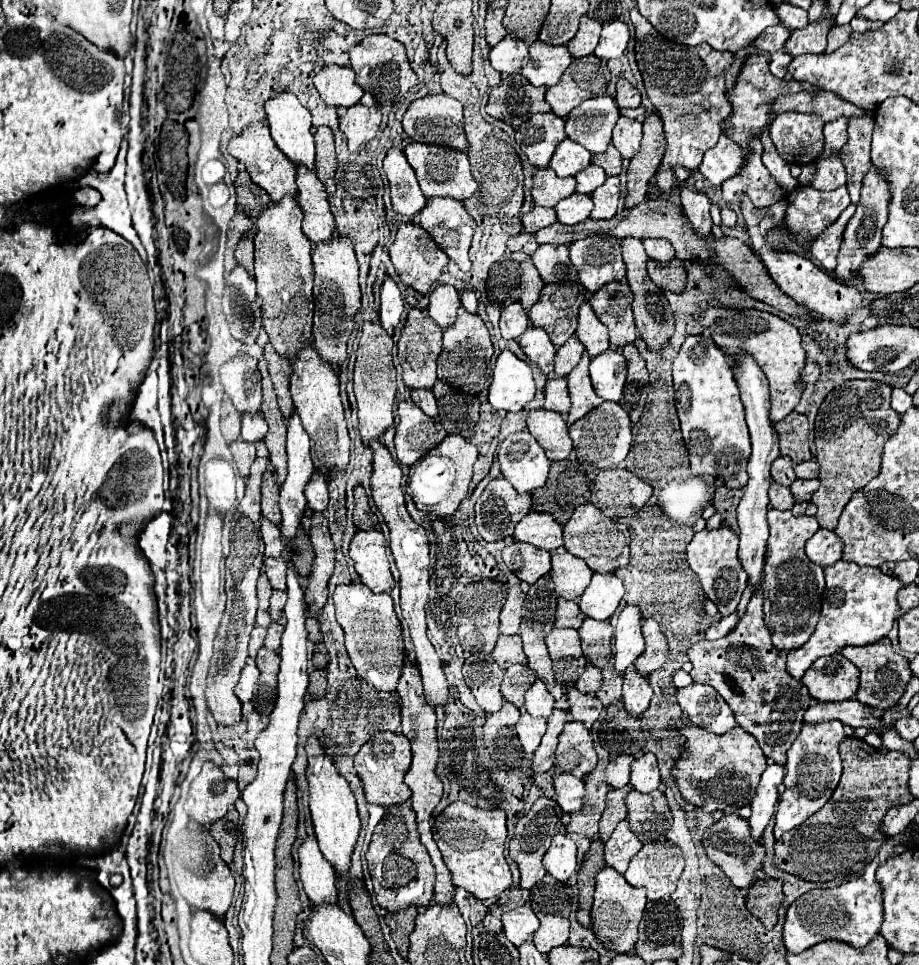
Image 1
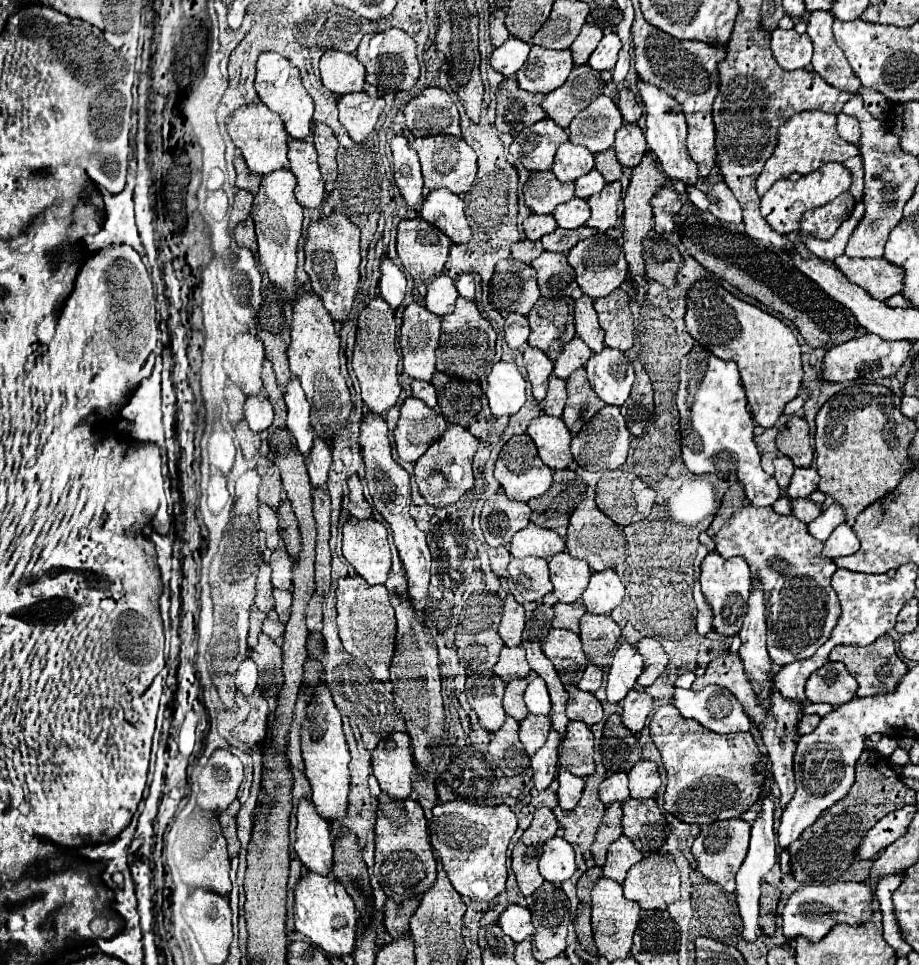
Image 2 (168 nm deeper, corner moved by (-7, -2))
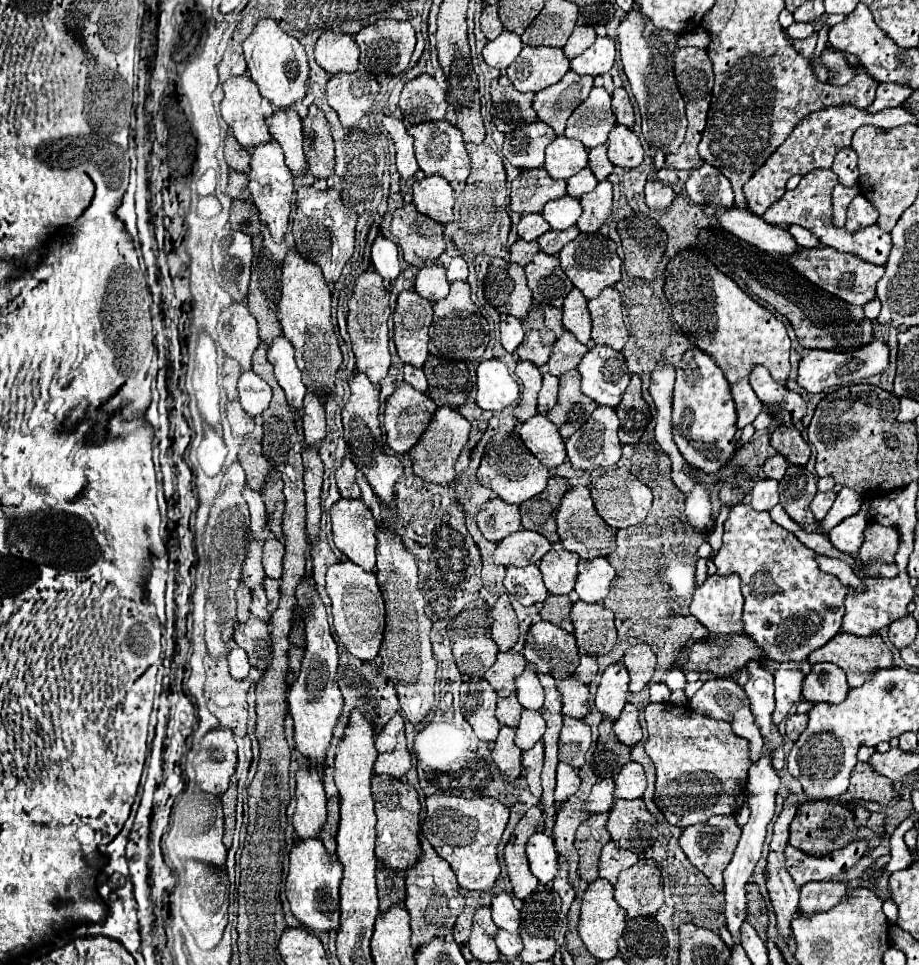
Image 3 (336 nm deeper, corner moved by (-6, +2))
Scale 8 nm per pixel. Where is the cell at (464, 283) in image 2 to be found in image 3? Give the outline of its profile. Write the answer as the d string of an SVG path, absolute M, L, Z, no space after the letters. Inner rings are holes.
M453 257L451 265L447 267L447 279L453 281L467 281L467 263L463 257Z

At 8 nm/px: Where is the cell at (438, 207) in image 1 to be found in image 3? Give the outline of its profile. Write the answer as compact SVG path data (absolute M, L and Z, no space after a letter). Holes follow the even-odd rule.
M429 175L413 183L413 203L419 213L447 225L453 219L453 189L441 175Z

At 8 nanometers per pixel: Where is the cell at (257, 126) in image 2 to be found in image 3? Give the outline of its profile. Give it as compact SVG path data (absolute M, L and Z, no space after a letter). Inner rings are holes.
M249 75L229 77L223 83L223 93L225 93L225 97L221 101L221 117L233 129L233 135L239 141L239 145L249 149L249 147L255 147L257 143L271 141L265 117L269 113L273 113L273 107L269 101L265 101L265 97L261 97L261 93L259 93L257 85L251 81L251 77Z

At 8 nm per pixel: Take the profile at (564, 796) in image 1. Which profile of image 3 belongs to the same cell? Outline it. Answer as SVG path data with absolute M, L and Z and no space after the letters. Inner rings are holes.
M567 763L557 765L557 787L555 787L555 801L567 801L581 785L577 769Z

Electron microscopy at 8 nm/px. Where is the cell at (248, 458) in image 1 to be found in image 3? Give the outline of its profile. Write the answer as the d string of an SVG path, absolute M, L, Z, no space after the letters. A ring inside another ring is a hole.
M237 399L227 403L227 411L225 413L227 413L227 419L229 419L233 435L245 437L245 435L249 435L253 431L253 419L241 409L241 403Z

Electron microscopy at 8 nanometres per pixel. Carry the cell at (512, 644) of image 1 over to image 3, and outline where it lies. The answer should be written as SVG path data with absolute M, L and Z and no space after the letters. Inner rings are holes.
M507 651L507 653L497 655L495 665L483 677L497 691L497 695L503 699L515 691L515 677L521 675L523 669L525 669L523 655Z

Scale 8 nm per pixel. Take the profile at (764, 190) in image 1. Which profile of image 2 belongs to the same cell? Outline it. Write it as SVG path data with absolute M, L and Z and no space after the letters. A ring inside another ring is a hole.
M830 163L830 165L822 165L822 169L816 169L814 173L800 177L798 181L790 181L790 179L782 179L776 181L762 197L760 203L760 211L762 217L770 223L770 227L778 233L790 233L798 229L798 221L802 217L804 211L826 205L828 201L832 201L834 197L838 197L840 193L846 193L850 189L850 171L844 167L844 163Z

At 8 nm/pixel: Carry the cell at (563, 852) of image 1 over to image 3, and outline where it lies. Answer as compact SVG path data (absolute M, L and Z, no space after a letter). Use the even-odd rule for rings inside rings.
M537 831L535 835L529 837L525 853L527 853L531 873L537 875L537 879L541 883L549 883L557 875L557 871L559 871L559 855L555 851L555 843L553 843L551 837Z

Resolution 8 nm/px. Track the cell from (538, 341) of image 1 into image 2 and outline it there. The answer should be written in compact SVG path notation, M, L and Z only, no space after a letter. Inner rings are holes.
M538 349L538 367L528 367L530 381L534 385L538 385L538 401L542 401L546 397L546 385L548 385L552 367L554 367L554 363L546 357L546 353L540 353L540 349Z

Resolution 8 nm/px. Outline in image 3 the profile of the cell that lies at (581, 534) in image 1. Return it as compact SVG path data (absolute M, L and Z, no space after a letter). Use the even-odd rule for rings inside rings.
M571 487L563 495L563 501L559 503L555 521L557 521L557 533L559 533L563 547L567 551L577 553L581 559L595 559L601 555L607 557L615 547L615 533L617 531L611 529L605 521L601 521L601 517L597 515L597 511L593 507L593 501L591 501L587 487Z

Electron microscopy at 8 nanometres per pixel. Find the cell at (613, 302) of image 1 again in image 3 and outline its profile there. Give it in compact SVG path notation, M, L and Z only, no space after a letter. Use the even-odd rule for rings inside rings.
M607 287L599 297L589 301L591 313L591 339L601 345L609 345L615 351L621 351L627 343L627 329L621 315L621 295L615 287Z

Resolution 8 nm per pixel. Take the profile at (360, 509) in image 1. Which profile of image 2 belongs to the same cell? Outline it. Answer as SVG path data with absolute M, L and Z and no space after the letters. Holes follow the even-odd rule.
M352 475L350 481L348 481L348 487L350 487L350 515L352 517L358 517L358 519L366 519L366 517L372 517L372 509L370 505L366 503L364 499L364 493L362 493L362 483L358 479L358 475Z

